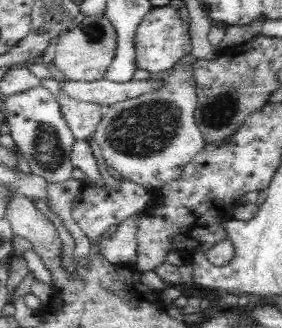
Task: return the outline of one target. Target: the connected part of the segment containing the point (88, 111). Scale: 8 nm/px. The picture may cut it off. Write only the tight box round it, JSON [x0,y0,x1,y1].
[41,78,105,141]

